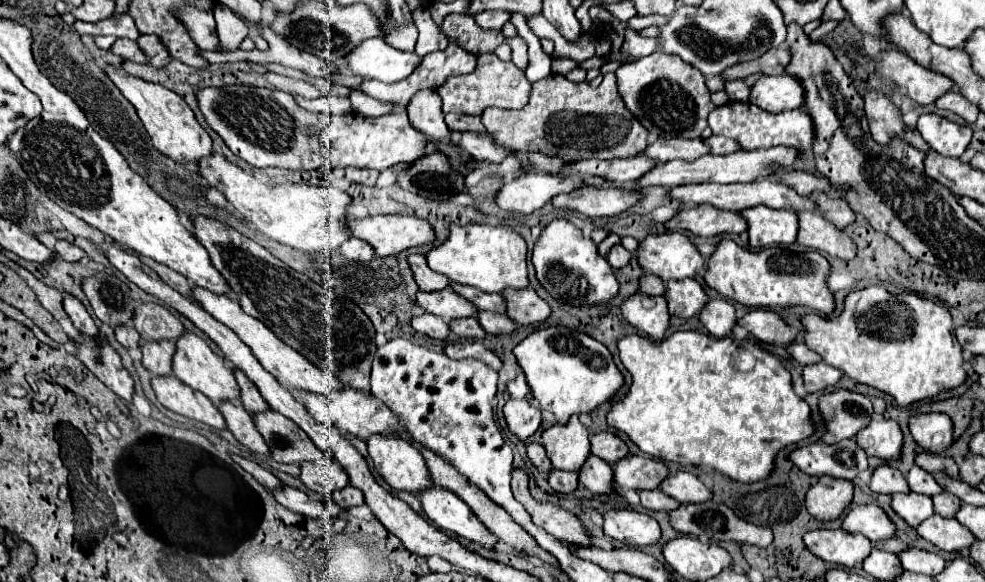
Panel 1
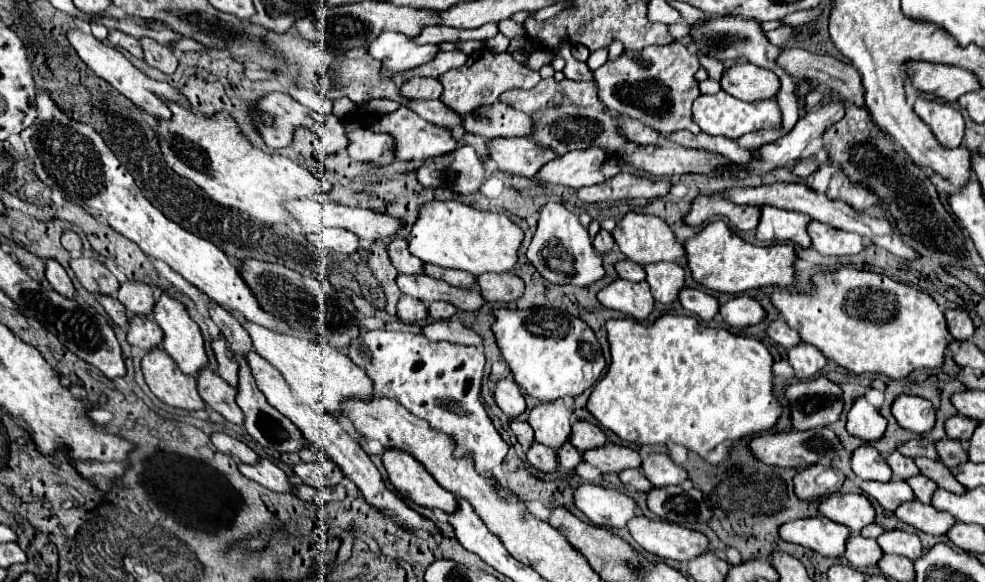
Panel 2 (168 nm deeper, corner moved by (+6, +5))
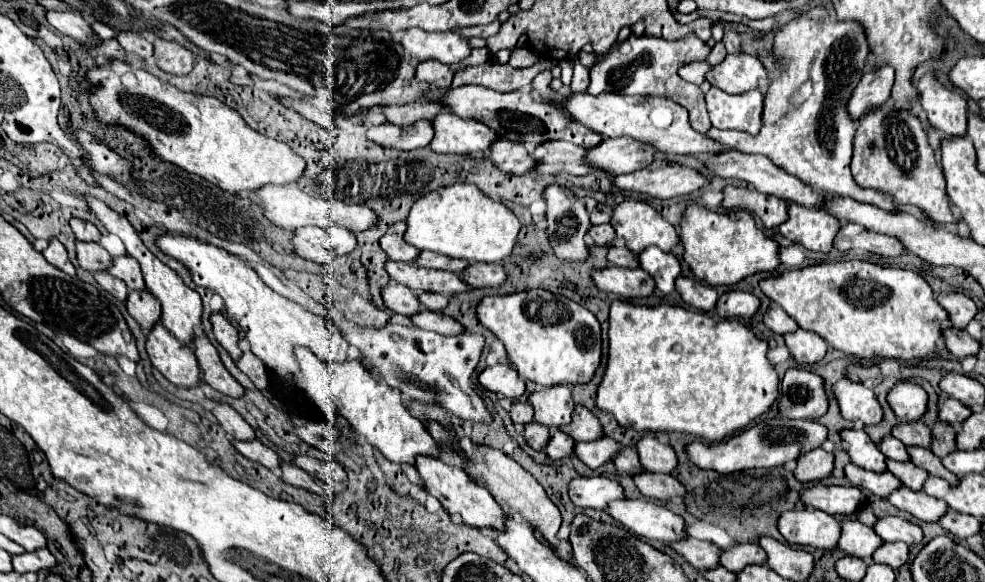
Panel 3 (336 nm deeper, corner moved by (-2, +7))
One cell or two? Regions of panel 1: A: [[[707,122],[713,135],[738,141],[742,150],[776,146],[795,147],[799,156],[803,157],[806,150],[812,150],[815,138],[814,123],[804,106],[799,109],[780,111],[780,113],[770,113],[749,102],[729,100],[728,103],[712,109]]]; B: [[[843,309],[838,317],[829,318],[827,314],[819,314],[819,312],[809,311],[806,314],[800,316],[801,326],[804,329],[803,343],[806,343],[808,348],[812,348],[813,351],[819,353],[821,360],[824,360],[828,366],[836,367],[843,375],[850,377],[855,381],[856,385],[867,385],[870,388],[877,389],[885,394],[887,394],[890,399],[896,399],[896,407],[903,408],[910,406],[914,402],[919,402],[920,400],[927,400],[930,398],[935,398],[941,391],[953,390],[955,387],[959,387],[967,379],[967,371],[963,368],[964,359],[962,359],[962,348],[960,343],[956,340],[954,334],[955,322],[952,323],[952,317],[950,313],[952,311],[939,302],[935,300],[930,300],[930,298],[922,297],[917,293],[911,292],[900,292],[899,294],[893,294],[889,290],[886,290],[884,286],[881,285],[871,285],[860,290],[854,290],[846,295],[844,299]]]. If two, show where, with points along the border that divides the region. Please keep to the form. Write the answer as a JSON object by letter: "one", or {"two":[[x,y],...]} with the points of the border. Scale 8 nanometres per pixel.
{"A":"one","B":"one"}

